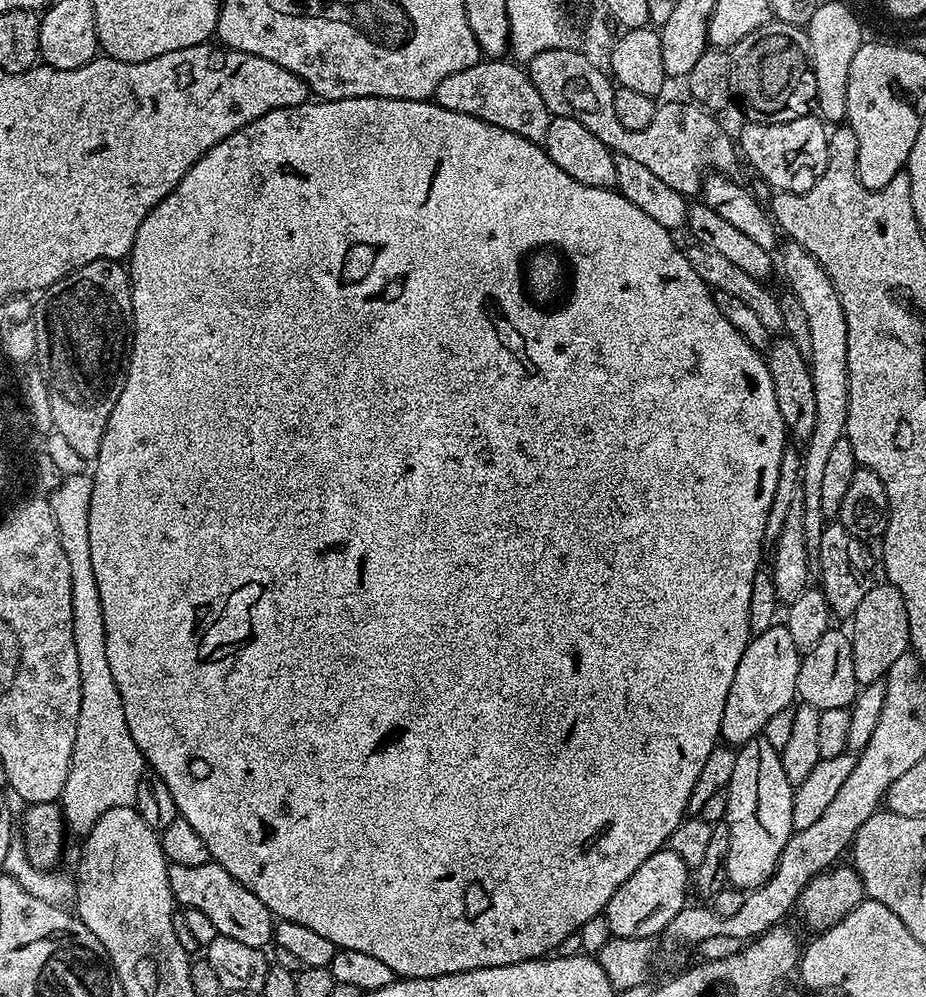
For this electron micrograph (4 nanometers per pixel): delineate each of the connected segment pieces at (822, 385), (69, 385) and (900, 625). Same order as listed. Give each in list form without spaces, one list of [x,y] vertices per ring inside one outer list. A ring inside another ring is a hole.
[[[785,241],[778,250],[778,266],[789,286],[787,288],[791,295],[798,298],[798,302],[805,311],[807,326],[810,329],[812,356],[809,360],[811,370],[811,381],[814,382],[814,431],[811,437],[805,443],[802,461],[801,461],[801,491],[800,499],[803,502],[802,530],[806,541],[806,564],[809,579],[819,579],[821,574],[821,540],[824,533],[826,517],[822,514],[822,479],[823,470],[826,467],[828,455],[831,453],[831,447],[843,439],[843,433],[846,424],[846,414],[849,413],[849,374],[846,366],[846,320],[845,312],[842,310],[841,299],[838,298],[838,292],[834,289],[829,275],[822,270],[822,266],[813,256],[804,250],[802,246],[792,241]]]
[[[95,260],[45,288],[39,300],[35,305],[36,360],[49,390],[55,435],[64,439],[74,455],[95,461],[132,347],[130,273],[119,260]]]
[[[873,583],[870,594],[862,598],[858,610],[850,617],[850,639],[857,685],[873,684],[887,676],[897,658],[909,651],[910,622],[906,622],[906,602],[893,584]]]

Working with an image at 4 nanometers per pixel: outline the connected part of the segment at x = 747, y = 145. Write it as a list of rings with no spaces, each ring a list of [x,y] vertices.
[[[809,114],[781,124],[743,125],[738,136],[738,148],[746,164],[757,172],[759,179],[776,192],[792,192],[797,189],[796,180],[802,172],[812,172],[813,177],[823,174],[828,165],[829,129],[819,115]]]

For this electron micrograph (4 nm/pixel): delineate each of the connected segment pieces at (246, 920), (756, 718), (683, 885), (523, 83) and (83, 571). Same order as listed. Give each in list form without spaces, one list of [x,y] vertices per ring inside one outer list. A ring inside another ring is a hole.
[[[209,862],[202,866],[168,865],[168,881],[173,901],[184,908],[202,910],[210,922],[214,922],[217,933],[245,946],[267,949],[274,940],[274,917],[272,912],[242,882],[234,879],[221,864]]]
[[[773,623],[762,634],[749,639],[742,662],[734,670],[734,682],[730,682],[730,694],[720,723],[720,736],[729,745],[739,746],[753,740],[763,733],[766,722],[778,710],[793,707],[801,659],[802,653],[794,646],[794,638],[790,638],[790,630],[783,623]]]
[[[668,846],[650,854],[650,858],[646,858],[646,862],[642,862],[642,866],[638,866],[638,870],[634,870],[610,898],[606,915],[612,935],[639,940],[656,938],[684,909],[688,892],[690,896],[690,869],[686,862]]]
[[[488,58],[466,70],[458,70],[458,74],[442,78],[436,87],[434,102],[446,110],[510,130],[539,145],[543,145],[552,121],[546,102],[542,102],[542,94],[534,90],[534,82],[530,82],[527,71],[508,58]]]
[[[72,472],[63,477],[47,497],[54,522],[58,522],[58,538],[70,565],[70,594],[74,606],[74,650],[78,650],[78,674],[82,678],[82,702],[78,710],[78,726],[72,751],[72,765],[64,793],[58,801],[64,821],[69,829],[80,834],[88,833],[106,814],[106,810],[130,808],[135,805],[138,782],[146,774],[144,756],[138,750],[134,738],[130,738],[130,726],[126,726],[126,714],[122,706],[122,694],[114,682],[110,662],[106,659],[106,622],[102,622],[102,598],[98,598],[98,581],[94,579],[94,562],[90,562],[90,498],[92,497],[92,476],[84,472]]]

